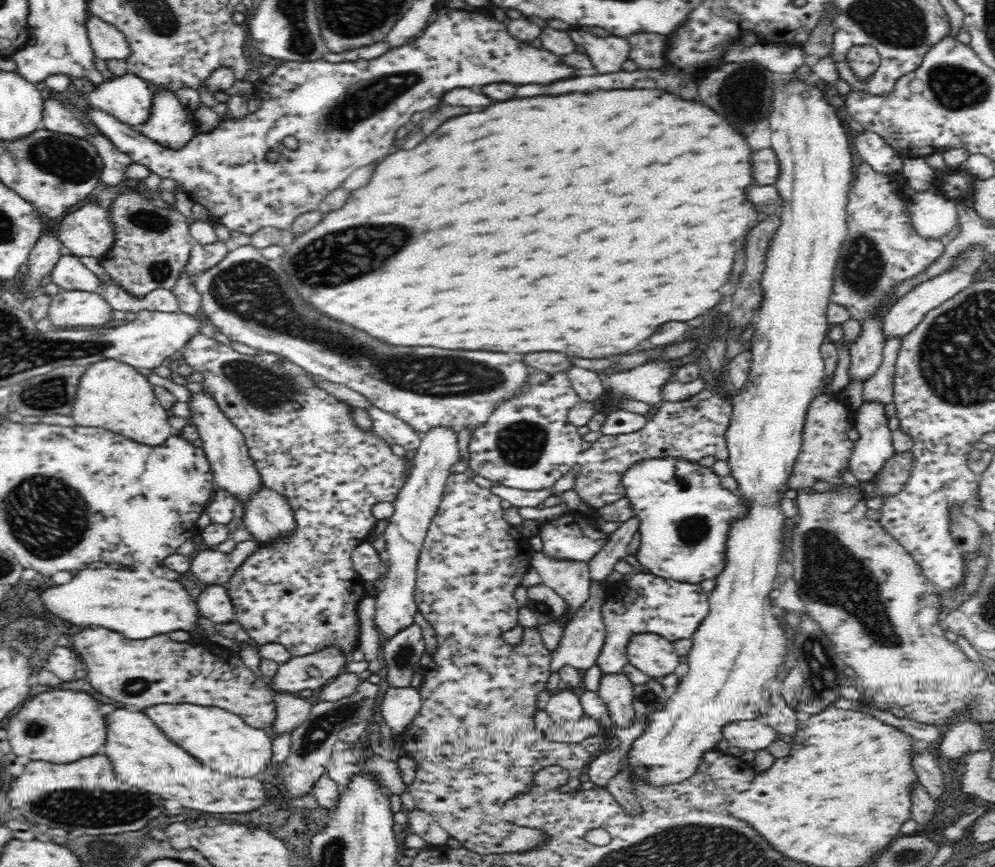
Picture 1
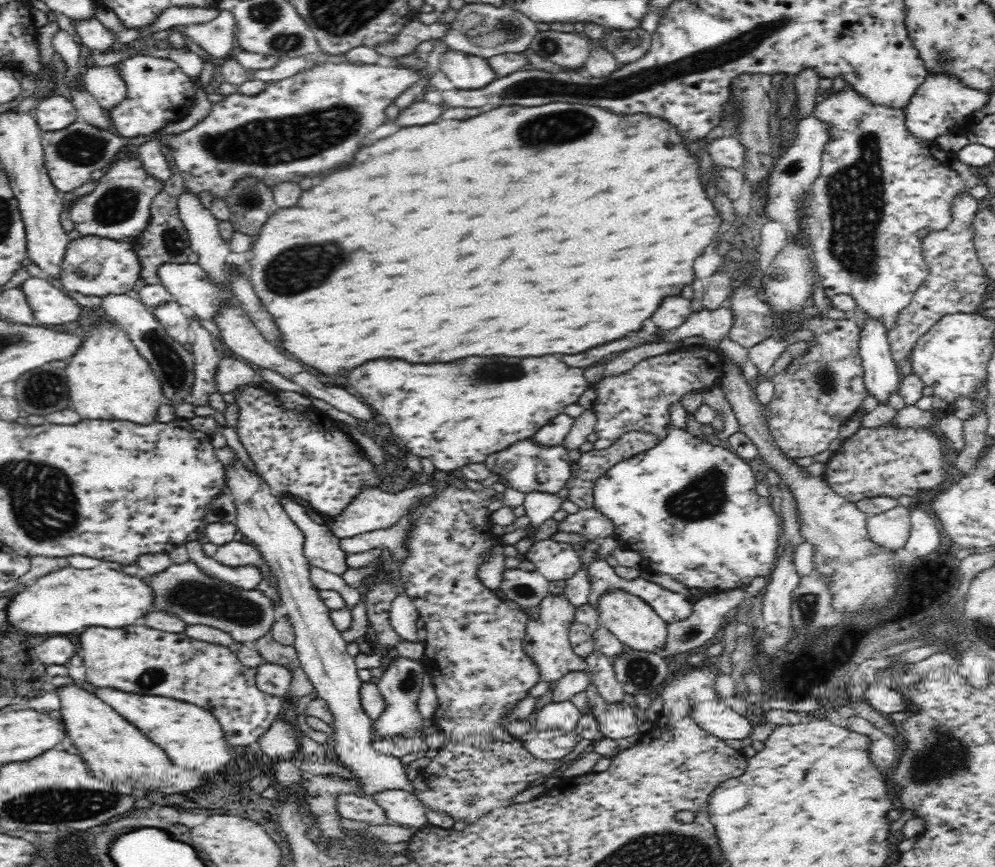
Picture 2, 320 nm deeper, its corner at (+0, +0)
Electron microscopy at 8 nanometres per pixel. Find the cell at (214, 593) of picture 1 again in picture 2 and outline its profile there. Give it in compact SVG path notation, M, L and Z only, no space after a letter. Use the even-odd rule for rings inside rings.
M200 542L186 543L189 558L199 564L199 567L210 576L233 584L236 588L244 590L254 590L259 587L259 584L265 579L259 566L246 564L246 566L224 566L216 561L215 557L208 557L202 549Z

